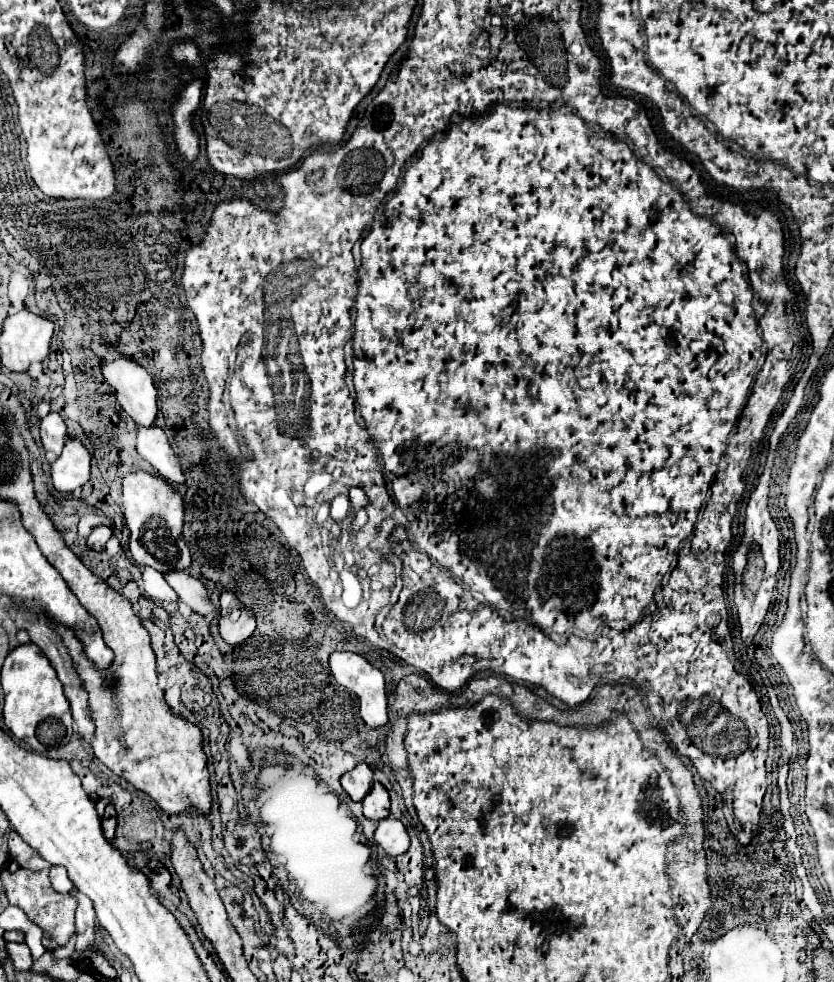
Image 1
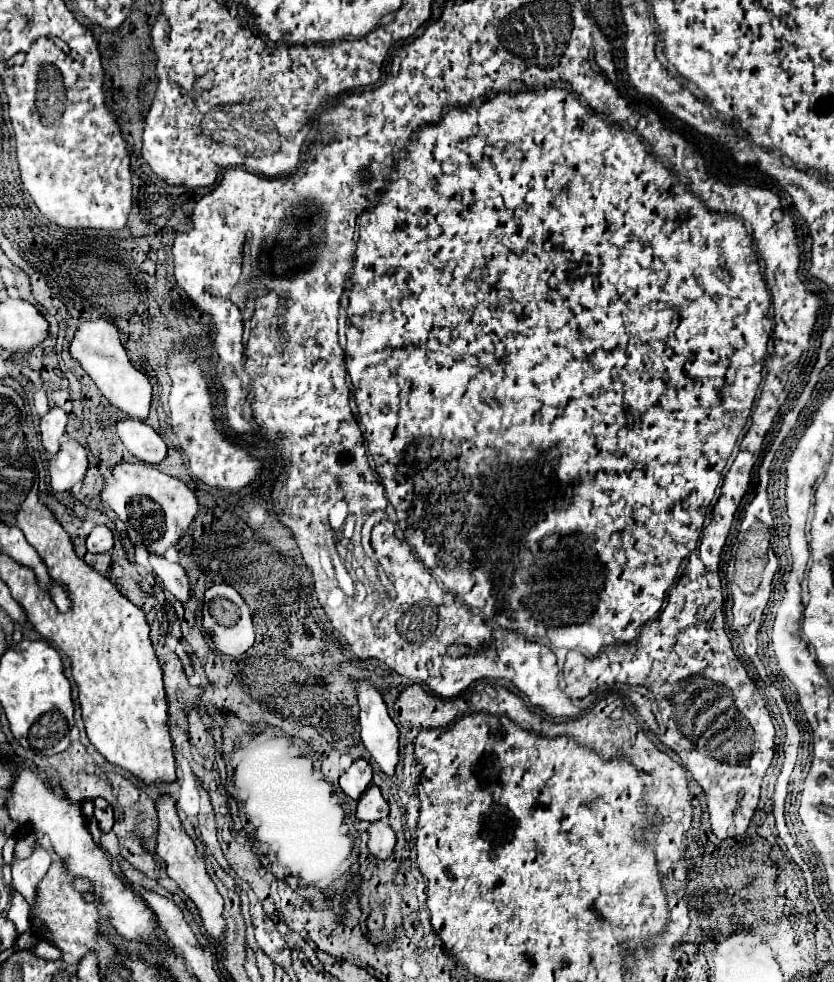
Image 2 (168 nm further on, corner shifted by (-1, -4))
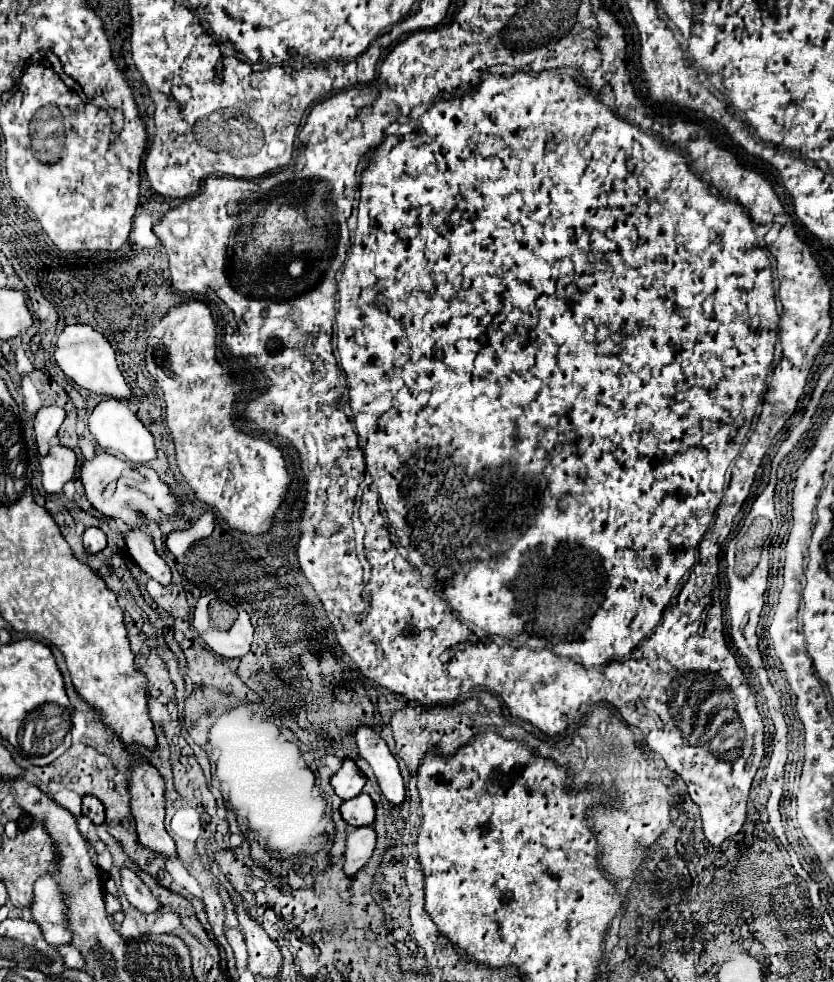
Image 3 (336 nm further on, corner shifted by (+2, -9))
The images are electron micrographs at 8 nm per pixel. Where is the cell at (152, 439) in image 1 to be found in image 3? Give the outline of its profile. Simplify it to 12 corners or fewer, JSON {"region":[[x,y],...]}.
{"region":[[118,398],[100,400],[90,432],[130,462],[156,458],[152,434]]}

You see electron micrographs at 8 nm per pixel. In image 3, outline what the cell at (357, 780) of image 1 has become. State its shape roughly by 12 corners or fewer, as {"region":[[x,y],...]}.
{"region":[[352,760],[330,778],[342,800],[362,792],[366,776]]}

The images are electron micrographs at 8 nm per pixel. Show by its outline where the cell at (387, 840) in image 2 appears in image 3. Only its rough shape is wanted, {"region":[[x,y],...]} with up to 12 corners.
{"region":[[372,826],[352,828],[346,836],[344,872],[354,876],[372,856]]}

